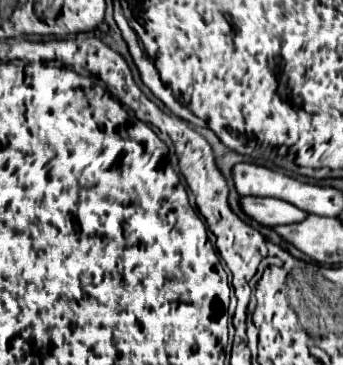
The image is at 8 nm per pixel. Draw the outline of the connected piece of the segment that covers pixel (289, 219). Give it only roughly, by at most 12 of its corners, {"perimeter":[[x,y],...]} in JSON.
{"perimeter":[[246,196],[242,210],[264,226],[294,224],[304,210],[276,198]]}

